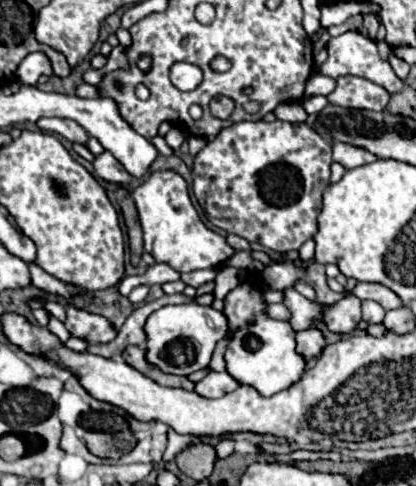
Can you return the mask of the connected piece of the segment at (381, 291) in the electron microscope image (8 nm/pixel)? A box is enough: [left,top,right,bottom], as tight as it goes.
[353,282,399,310]

